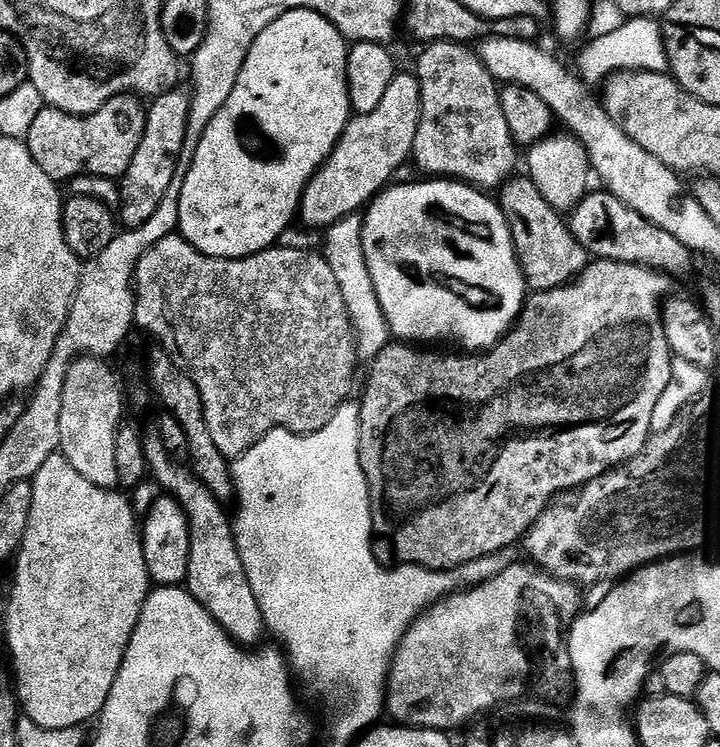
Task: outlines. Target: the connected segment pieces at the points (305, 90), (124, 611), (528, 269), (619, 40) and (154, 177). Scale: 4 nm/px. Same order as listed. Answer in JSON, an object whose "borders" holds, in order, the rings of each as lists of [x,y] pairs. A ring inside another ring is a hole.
{"borders":[[[[295,8],[282,14],[270,26],[266,26],[266,30],[262,30],[262,34],[258,34],[258,38],[250,46],[250,54],[246,54],[246,62],[238,74],[238,82],[234,82],[234,90],[230,90],[230,98],[226,98],[226,106],[222,106],[222,110],[218,110],[218,114],[214,114],[214,122],[210,122],[210,126],[206,126],[196,147],[190,170],[182,182],[182,194],[178,206],[178,218],[180,219],[178,232],[186,242],[190,242],[190,246],[194,246],[202,254],[214,258],[226,258],[227,260],[246,258],[273,247],[279,241],[276,239],[291,226],[292,219],[294,221],[297,219],[300,199],[310,178],[324,165],[326,158],[342,138],[348,121],[354,115],[352,103],[348,97],[349,47],[349,41],[345,40],[344,35],[325,16],[312,12],[308,8]]],[[[63,454],[46,458],[46,462],[42,462],[42,470],[38,470],[31,482],[30,522],[20,543],[20,551],[14,557],[16,569],[12,572],[12,589],[8,592],[8,605],[4,608],[4,636],[8,639],[8,652],[12,655],[10,672],[14,677],[14,695],[23,715],[30,717],[35,724],[46,730],[66,730],[87,725],[87,720],[95,721],[106,706],[106,698],[110,698],[110,686],[114,686],[114,678],[118,678],[118,670],[130,646],[134,626],[138,626],[142,606],[150,591],[150,581],[140,541],[142,532],[138,527],[138,512],[136,516],[135,510],[128,505],[127,498],[119,496],[124,494],[100,488],[94,482],[86,482],[86,478],[82,478],[82,474],[78,474],[78,470],[70,466]]],[[[517,175],[503,185],[498,192],[498,203],[508,219],[524,283],[532,292],[545,292],[569,284],[588,267],[590,253],[576,241],[565,217],[538,194],[538,186],[534,186],[527,175]]],[[[649,17],[625,19],[620,30],[588,42],[580,54],[578,75],[589,86],[603,85],[604,81],[617,71],[662,73],[669,71],[668,55],[664,49],[664,33],[655,19]]],[[[180,86],[172,88],[155,97],[147,105],[142,142],[138,142],[138,150],[134,150],[134,158],[126,174],[119,181],[121,200],[118,220],[125,229],[137,228],[149,218],[154,218],[162,198],[166,198],[166,190],[170,190],[170,182],[174,182],[176,167],[188,137],[188,119],[192,101],[191,95],[182,89]]]]}

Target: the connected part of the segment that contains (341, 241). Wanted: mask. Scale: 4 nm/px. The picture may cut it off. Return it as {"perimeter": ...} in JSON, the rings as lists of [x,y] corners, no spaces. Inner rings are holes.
{"perimeter":[[[363,215],[347,216],[330,225],[323,233],[324,261],[330,266],[332,279],[338,282],[342,290],[342,302],[346,302],[348,317],[352,329],[356,331],[356,350],[361,357],[375,358],[390,342],[390,333],[386,314],[382,314],[382,306],[378,302],[378,294],[374,290],[374,278],[370,278],[370,266],[366,266],[366,254],[362,246]]]}

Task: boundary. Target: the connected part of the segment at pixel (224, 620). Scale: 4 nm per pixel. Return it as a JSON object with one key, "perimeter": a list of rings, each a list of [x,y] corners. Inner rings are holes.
{"perimeter":[[[152,434],[144,441],[151,479],[161,484],[167,495],[182,506],[190,528],[190,566],[186,587],[188,593],[222,626],[222,630],[241,646],[256,646],[266,636],[264,615],[250,590],[242,558],[238,554],[236,538],[232,535],[233,521],[224,513],[225,505],[216,500],[198,477],[183,463],[171,460],[162,446],[159,435]]]}

